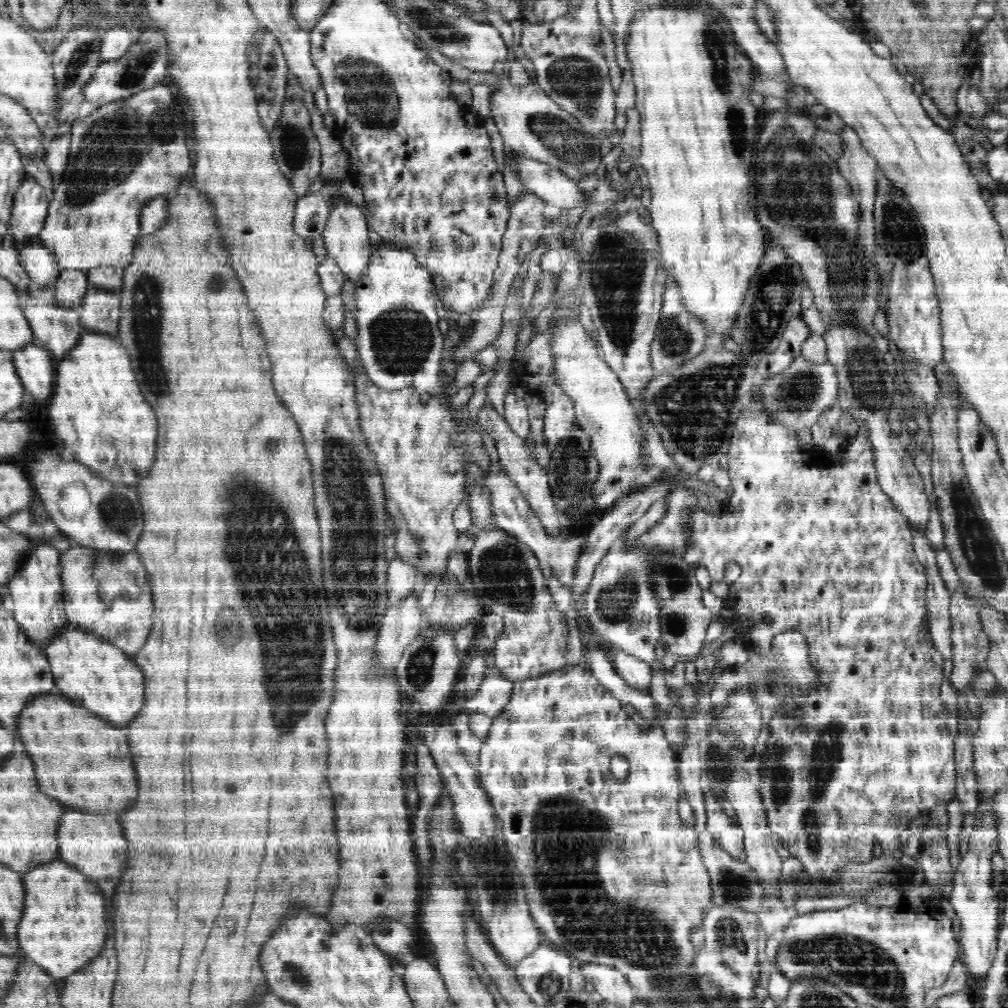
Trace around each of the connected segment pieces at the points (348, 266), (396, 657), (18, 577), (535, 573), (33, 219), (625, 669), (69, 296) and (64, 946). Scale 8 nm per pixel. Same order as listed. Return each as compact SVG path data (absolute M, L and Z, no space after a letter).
M338 199L331 206L322 235L327 254L335 260L336 266L345 274L345 280L358 285L360 278L366 274L371 257L369 228L363 210L356 204L350 203L348 199Z
M410 592L410 596L406 600L402 600L398 606L387 608L380 623L377 651L380 655L380 661L384 663L382 667L387 667L385 664L392 661L395 661L397 665L402 660L405 648L408 648L408 644L412 644L412 640L418 636L418 632L421 630L423 611L420 608L420 603L412 593Z
M45 541L30 552L26 562L18 574L14 574L9 586L14 608L13 615L20 625L20 630L28 635L34 645L46 650L54 638L58 638L68 626L67 612L63 603L63 587L61 582L61 552Z
M486 527L478 530L475 541L467 550L469 580L474 585L476 596L480 599L485 609L501 616L504 624L500 637L496 638L494 666L504 678L508 680L526 680L558 670L566 666L566 624L564 616L558 616L554 610L554 602L546 588L546 579L538 566L538 559L532 549L524 544L518 537L506 533L496 527Z
M25 178L15 192L7 233L14 237L17 250L26 246L31 236L43 229L52 190L45 189L32 178Z
M609 649L609 659L616 672L639 691L649 692L652 668L648 663L620 650Z
M66 269L58 275L55 303L64 308L75 308L82 304L88 288L88 277L80 269Z
M56 860L23 874L27 900L20 926L20 952L48 974L65 979L88 964L106 942L104 896L95 881L69 863Z

